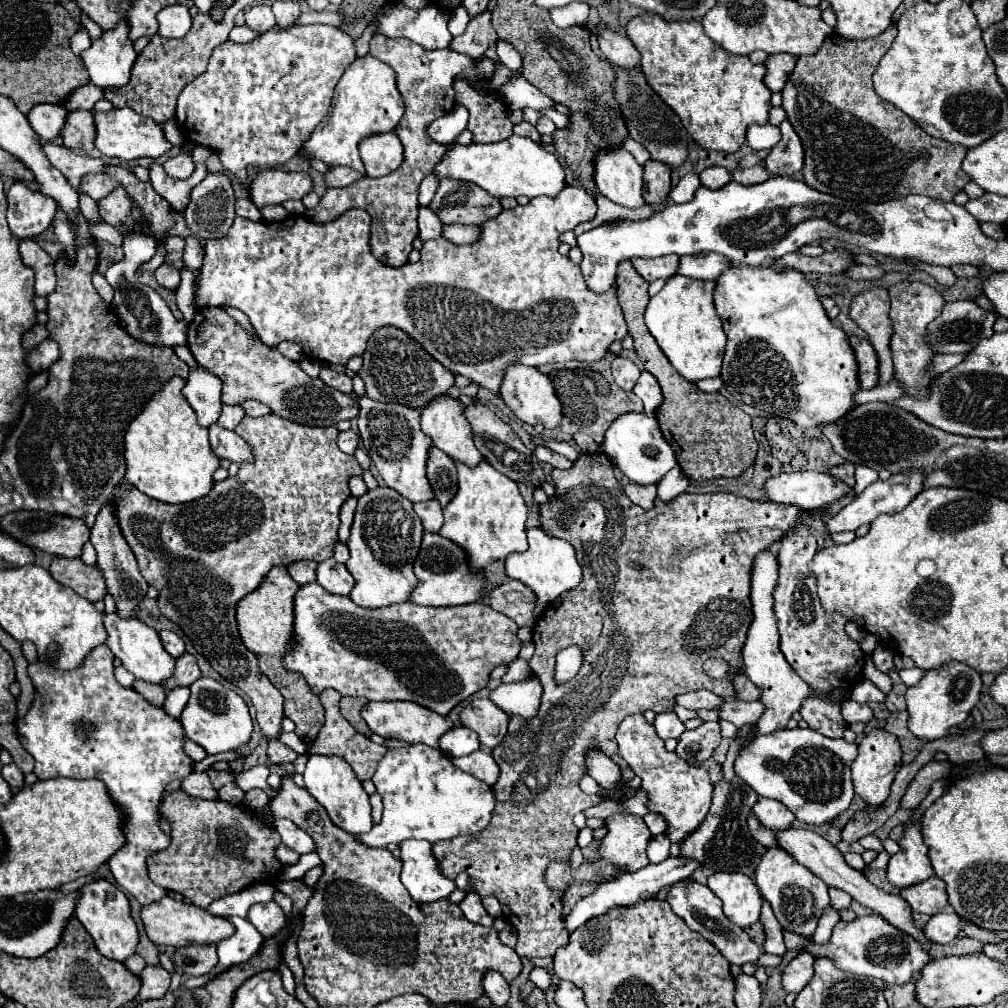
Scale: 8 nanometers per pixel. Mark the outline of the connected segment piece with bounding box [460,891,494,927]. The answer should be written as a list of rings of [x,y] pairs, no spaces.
[[[470,891],[470,893],[466,895],[466,899],[460,903],[460,909],[462,909],[462,913],[464,913],[464,917],[466,917],[468,921],[478,923],[478,925],[484,925],[484,927],[490,927],[494,921],[492,921],[492,917],[484,911],[484,907],[482,907],[480,901],[482,901],[480,895],[476,895],[474,891]]]

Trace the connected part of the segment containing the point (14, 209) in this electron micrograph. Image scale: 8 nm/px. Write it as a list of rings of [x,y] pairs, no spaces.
[[[14,183],[6,193],[6,197],[8,197],[6,217],[14,237],[36,239],[52,225],[56,213],[56,203],[52,203],[52,199],[36,191],[30,191],[20,183]]]

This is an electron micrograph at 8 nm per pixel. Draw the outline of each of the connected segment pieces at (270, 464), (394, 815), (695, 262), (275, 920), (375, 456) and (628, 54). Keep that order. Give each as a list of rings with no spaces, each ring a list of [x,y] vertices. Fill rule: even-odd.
[[[270,413],[256,419],[244,417],[234,431],[252,445],[256,463],[244,465],[240,467],[236,477],[216,483],[206,497],[182,505],[170,505],[154,501],[134,487],[120,483],[116,487],[112,507],[124,539],[138,559],[142,577],[160,591],[160,611],[190,637],[194,649],[208,659],[214,671],[218,671],[226,681],[234,683],[250,697],[256,709],[256,721],[268,741],[268,761],[274,767],[284,767],[298,755],[278,739],[284,719],[282,695],[268,681],[268,677],[262,675],[256,655],[242,645],[234,617],[236,603],[244,595],[254,591],[266,577],[266,573],[276,565],[290,565],[302,559],[320,563],[332,557],[332,543],[338,539],[336,531],[340,527],[338,511],[350,495],[348,477],[362,475],[362,467],[358,465],[354,455],[346,455],[338,449],[338,429],[334,425],[300,427],[298,423],[280,419]]]
[[[406,745],[400,749],[390,749],[384,759],[378,763],[378,769],[372,777],[376,791],[382,795],[384,815],[378,825],[372,827],[368,835],[360,835],[360,841],[368,847],[386,847],[388,843],[400,843],[404,839],[426,839],[430,843],[454,839],[460,835],[474,835],[488,827],[494,811],[494,795],[492,789],[478,781],[476,777],[452,767],[450,757],[446,757],[440,749],[424,747],[424,745]]]
[[[692,255],[680,259],[680,275],[700,279],[700,281],[718,281],[718,277],[728,269],[730,261],[724,255]]]
[[[256,903],[248,911],[248,921],[268,939],[274,933],[278,933],[282,927],[286,927],[286,915],[284,911],[274,903]]]
[[[366,395],[358,397],[358,405],[360,405],[358,427],[360,427],[362,447],[370,455],[384,483],[394,491],[398,491],[402,497],[410,499],[412,503],[434,499],[432,487],[428,485],[426,479],[426,459],[432,441],[426,439],[426,435],[420,431],[420,413],[404,405],[372,401]]]
[[[602,29],[598,35],[600,51],[602,55],[622,71],[636,71],[640,67],[640,53],[634,47],[634,43],[620,33],[614,33],[610,29]]]

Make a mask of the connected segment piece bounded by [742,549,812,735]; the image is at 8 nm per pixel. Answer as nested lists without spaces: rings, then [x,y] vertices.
[[[772,549],[760,551],[754,559],[752,565],[752,583],[750,583],[750,599],[752,599],[752,613],[754,621],[748,629],[748,639],[742,647],[742,657],[744,657],[744,671],[750,677],[750,681],[762,691],[760,693],[760,703],[766,707],[762,717],[758,719],[756,727],[760,735],[784,729],[788,719],[792,717],[794,711],[800,709],[800,703],[804,697],[812,693],[812,689],[792,671],[788,661],[784,659],[780,647],[778,647],[778,619],[774,615],[774,587],[778,581],[778,555]]]

